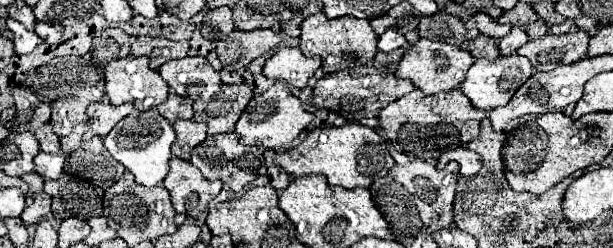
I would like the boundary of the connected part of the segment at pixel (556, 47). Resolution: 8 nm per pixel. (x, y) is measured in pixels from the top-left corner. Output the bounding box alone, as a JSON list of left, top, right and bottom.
[517,30,589,72]

